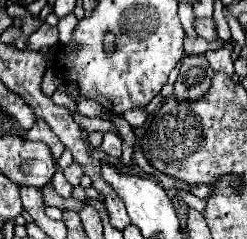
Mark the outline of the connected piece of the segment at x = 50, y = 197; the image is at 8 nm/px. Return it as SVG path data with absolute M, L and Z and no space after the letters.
M48 183L46 187L42 187L40 189L42 191L42 195L44 195L44 205L48 205L48 207L58 207L58 209L72 209L72 211L80 211L82 207L84 207L84 203L82 201L78 201L78 199L64 199L64 197L58 197L58 193L52 189L52 185Z

